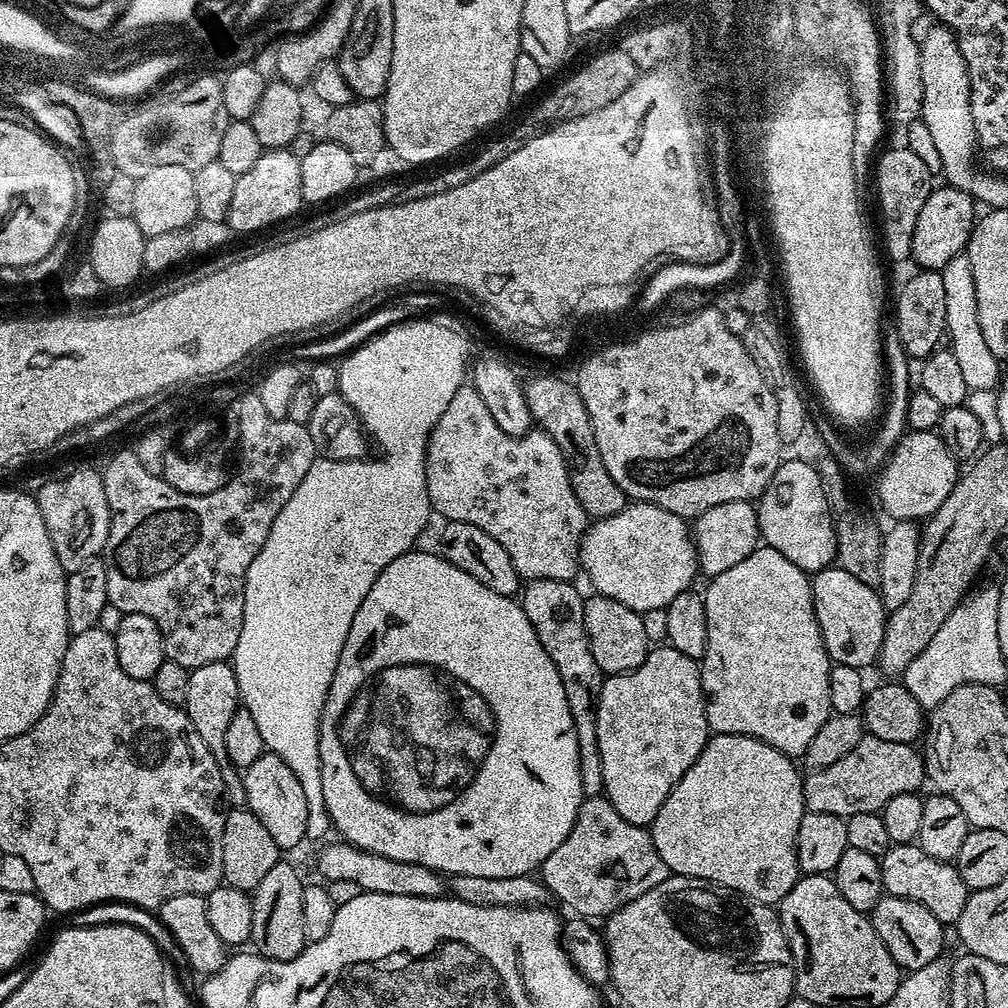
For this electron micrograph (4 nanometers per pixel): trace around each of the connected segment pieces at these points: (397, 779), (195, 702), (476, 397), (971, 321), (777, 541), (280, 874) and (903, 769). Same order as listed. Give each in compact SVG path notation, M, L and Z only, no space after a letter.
M413 550L394 558L382 574L370 586L370 594L362 598L362 606L358 606L358 614L354 614L354 622L350 622L350 634L346 638L346 646L342 646L342 654L338 658L338 666L334 670L334 678L330 682L330 690L326 694L324 709L320 715L320 765L322 766L322 794L326 797L326 810L330 810L333 829L341 832L343 839L355 848L361 848L374 854L382 854L386 858L394 858L398 862L414 862L427 868L433 868L439 874L461 876L474 874L477 878L514 878L535 873L541 864L566 842L566 834L574 826L578 818L581 800L585 799L580 777L580 763L578 762L578 734L574 730L574 718L570 718L570 702L566 698L566 690L562 686L562 678L558 678L558 670L554 662L550 662L550 654L542 650L542 642L538 642L538 634L534 634L534 626L530 626L530 618L526 618L523 607L513 597L494 594L490 586L482 586L478 578L470 578L466 570L458 570L443 556L432 552Z
M219 660L191 669L188 677L190 686L186 689L186 702L182 707L188 713L194 730L198 730L198 738L202 738L202 742L206 742L206 750L210 750L210 754L220 765L227 803L232 808L245 807L246 790L244 789L243 775L233 764L228 763L226 754L226 729L229 728L230 718L234 718L236 709L241 707L236 670L228 660Z
M471 386L459 388L450 398L450 406L442 410L442 418L428 435L428 469L426 470L428 497L435 515L445 521L466 522L486 530L514 562L521 581L575 581L580 568L580 542L590 527L590 517L582 510L582 502L574 494L568 477L568 467L562 450L543 430L527 432L525 436L511 436L498 430L498 422L490 418L486 402Z
M967 255L954 257L942 269L942 286L946 286L946 318L944 327L947 339L952 339L950 351L958 358L958 367L966 377L966 386L973 393L995 389L1002 379L1001 361L990 354L986 338L982 338L982 326L978 326L978 298L974 294L974 270Z
M788 459L781 462L778 470L774 470L766 490L758 498L756 513L758 514L761 541L767 547L778 550L778 554L790 558L790 562L794 562L794 566L798 566L809 574L815 574L835 561L836 525L831 512L828 511L828 499L824 493L820 475L816 472L815 463L808 461L807 464L804 460Z
M281 862L266 873L266 878L262 878L255 892L251 893L254 926L250 944L267 960L293 960L305 948L302 926L302 894L305 887L305 881L300 881L295 866Z
M864 735L862 742L846 754L846 758L838 758L838 762L826 766L817 772L808 772L804 781L804 807L809 812L834 814L835 816L849 817L854 814L880 812L890 802L890 798L898 798L898 794L919 793L920 787L926 784L926 760L923 755L916 753L917 749L902 742L886 742L877 736Z

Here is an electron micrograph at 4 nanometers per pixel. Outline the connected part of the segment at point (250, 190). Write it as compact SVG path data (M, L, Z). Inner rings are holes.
M288 148L266 150L258 162L246 170L246 174L237 176L226 224L236 232L256 232L259 228L268 228L302 208L301 190L300 158L295 157Z

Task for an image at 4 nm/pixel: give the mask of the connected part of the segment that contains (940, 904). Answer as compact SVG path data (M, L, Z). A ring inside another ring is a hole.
M919 843L893 844L886 850L884 856L879 857L882 870L882 886L885 893L898 898L910 898L918 902L918 906L926 906L934 918L938 918L945 926L955 925L958 918L962 918L962 910L966 907L970 889L966 882L962 882L962 874L955 863L930 858L926 850L920 848Z

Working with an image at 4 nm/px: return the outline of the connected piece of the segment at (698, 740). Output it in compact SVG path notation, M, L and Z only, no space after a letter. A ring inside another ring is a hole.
M656 646L633 672L619 672L604 681L600 697L596 699L598 718L598 754L602 758L603 795L626 818L641 826L651 825L652 819L662 810L662 802L674 786L694 766L698 754L706 746L710 729L704 709L704 684L700 680L701 665L686 658L682 650L670 646Z

